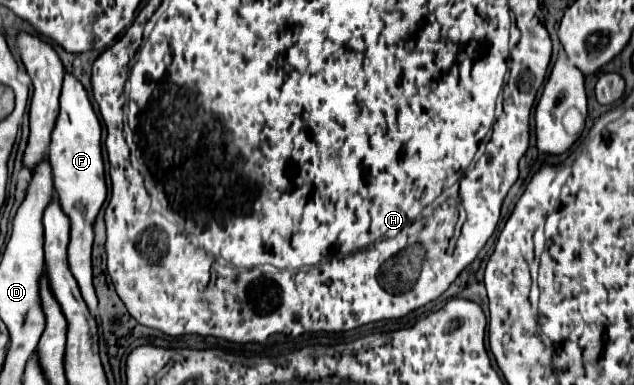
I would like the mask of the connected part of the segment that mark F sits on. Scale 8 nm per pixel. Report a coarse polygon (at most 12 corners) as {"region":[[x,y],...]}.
{"region":[[64,74],[48,160],[68,264],[96,314],[90,252],[106,200],[100,120]]}

